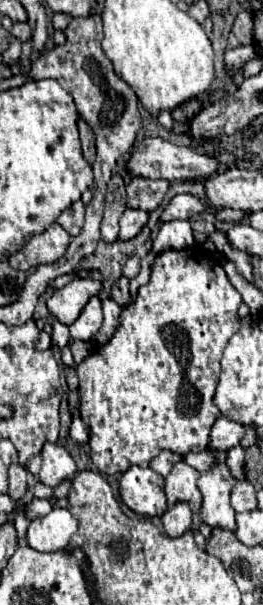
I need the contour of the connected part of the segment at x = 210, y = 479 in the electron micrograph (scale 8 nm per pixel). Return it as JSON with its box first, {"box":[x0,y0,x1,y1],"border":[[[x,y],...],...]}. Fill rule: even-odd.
{"box":[197,450,235,530],"border":[[[213,450],[215,462],[207,472],[201,472],[197,486],[203,494],[203,506],[201,506],[201,520],[209,526],[221,526],[227,530],[235,528],[235,510],[231,508],[229,494],[235,486],[235,478],[229,472],[227,466],[227,452]]]}

